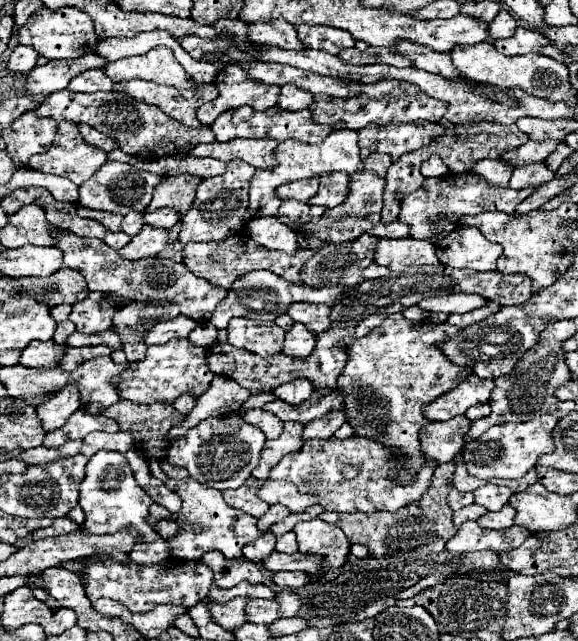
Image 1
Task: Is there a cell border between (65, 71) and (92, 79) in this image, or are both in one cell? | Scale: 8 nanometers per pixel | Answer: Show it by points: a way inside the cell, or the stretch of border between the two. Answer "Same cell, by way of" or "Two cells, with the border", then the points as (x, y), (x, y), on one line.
Two cells, with the border (67, 89), (69, 82), (72, 82), (73, 78), (76, 78), (79, 74), (85, 73), (85, 70), (103, 68)

